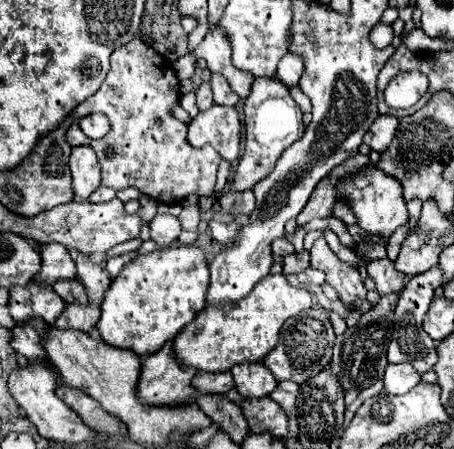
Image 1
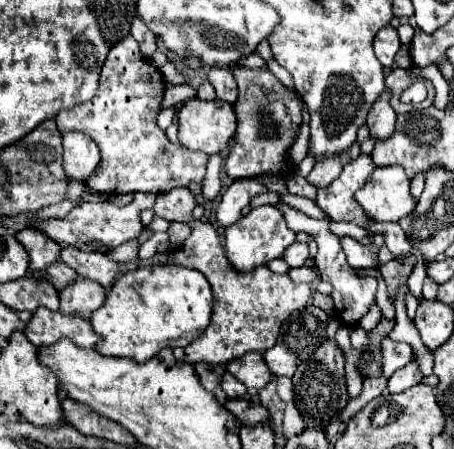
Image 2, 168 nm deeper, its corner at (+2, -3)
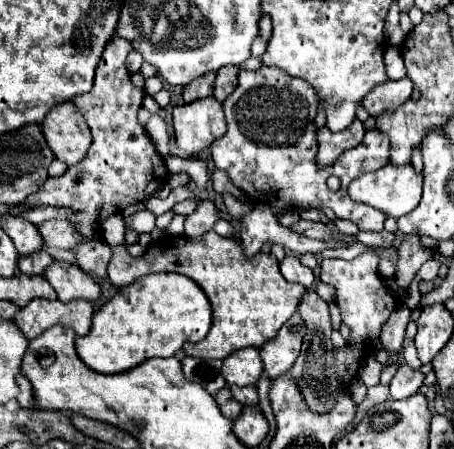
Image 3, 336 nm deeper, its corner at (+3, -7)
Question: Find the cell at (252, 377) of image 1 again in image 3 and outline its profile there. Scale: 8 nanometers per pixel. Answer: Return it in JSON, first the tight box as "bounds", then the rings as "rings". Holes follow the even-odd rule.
{"bounds":[222,347,262,387],"rings":[[[246,347],[228,355],[222,365],[222,375],[228,385],[238,387],[256,385],[260,373],[262,373],[262,359],[258,349],[254,347]]]}

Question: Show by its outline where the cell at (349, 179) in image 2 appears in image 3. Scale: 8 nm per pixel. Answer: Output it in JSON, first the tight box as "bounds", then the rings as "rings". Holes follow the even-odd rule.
{"bounds":[210,67,388,231],"rings":[[[260,67],[258,71],[242,71],[238,87],[224,101],[224,113],[228,131],[210,145],[212,161],[218,169],[224,169],[234,187],[256,203],[268,203],[282,211],[300,209],[330,209],[338,219],[348,219],[360,227],[360,231],[382,231],[386,215],[356,203],[348,195],[348,185],[362,173],[384,167],[388,159],[388,135],[382,131],[368,129],[366,137],[356,149],[344,151],[330,167],[318,167],[316,151],[316,117],[318,95],[316,89],[304,79],[296,79],[278,67]],[[328,175],[340,179],[340,189],[330,191],[326,187]]]}

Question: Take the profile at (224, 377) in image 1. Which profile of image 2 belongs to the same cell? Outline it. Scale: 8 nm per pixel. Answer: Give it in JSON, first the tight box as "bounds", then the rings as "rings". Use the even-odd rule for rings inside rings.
{"bounds":[221,371,247,397],"rings":[[[225,371],[225,375],[221,377],[221,387],[223,387],[223,391],[227,393],[227,397],[241,397],[247,389],[245,389],[245,385],[243,383],[239,383],[229,371]]]}

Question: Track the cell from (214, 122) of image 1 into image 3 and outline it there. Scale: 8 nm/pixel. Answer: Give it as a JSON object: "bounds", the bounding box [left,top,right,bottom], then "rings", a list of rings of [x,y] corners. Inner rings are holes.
{"bounds":[172,97,226,153],"rings":[[[216,97],[176,105],[172,117],[176,145],[186,153],[200,153],[226,133],[222,103]]]}

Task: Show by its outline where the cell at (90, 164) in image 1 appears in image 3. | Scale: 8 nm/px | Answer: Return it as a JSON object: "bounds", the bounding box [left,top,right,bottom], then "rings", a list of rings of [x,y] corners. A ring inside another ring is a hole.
{"bounds":[40,101,92,165],"rings":[[[72,101],[52,107],[40,127],[56,159],[64,161],[66,165],[76,165],[80,159],[84,159],[92,143],[92,135],[88,123],[80,111],[76,111]]]}

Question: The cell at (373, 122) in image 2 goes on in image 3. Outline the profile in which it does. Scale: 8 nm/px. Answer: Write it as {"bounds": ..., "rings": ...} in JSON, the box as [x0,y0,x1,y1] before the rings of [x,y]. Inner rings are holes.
{"bounds":[364,77,412,117],"rings":[[[408,77],[398,79],[398,81],[388,81],[380,83],[380,87],[374,87],[364,99],[364,107],[370,115],[378,117],[384,111],[392,111],[398,105],[402,105],[412,93],[412,81]]]}

